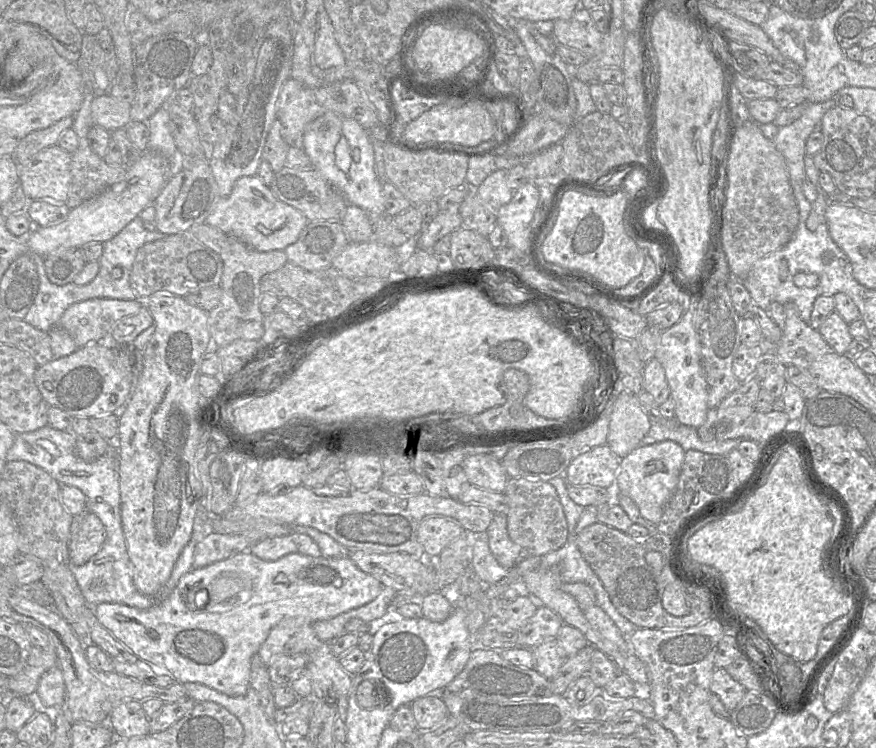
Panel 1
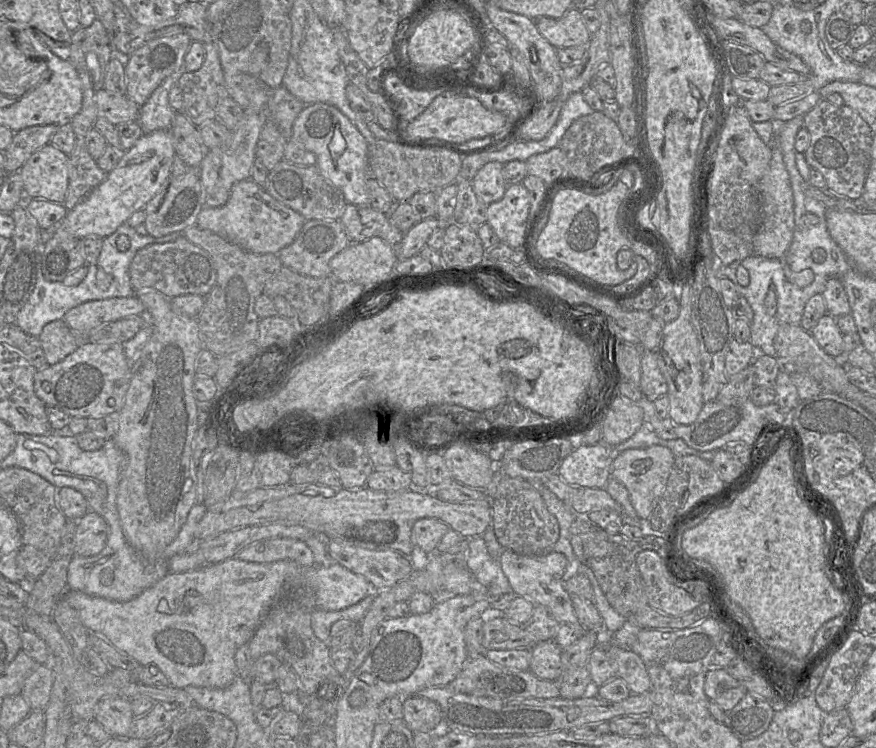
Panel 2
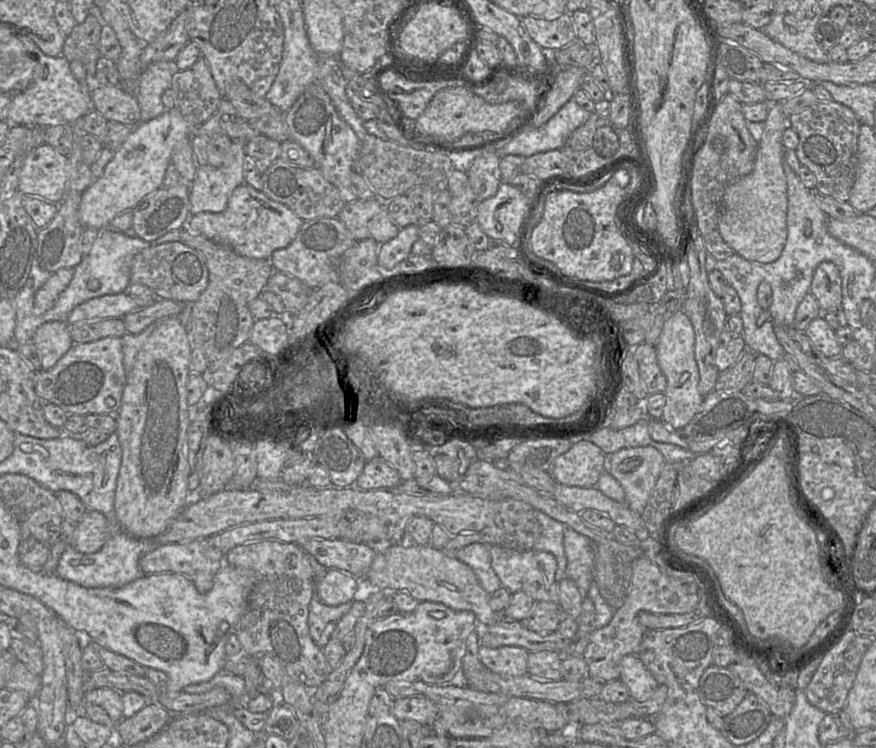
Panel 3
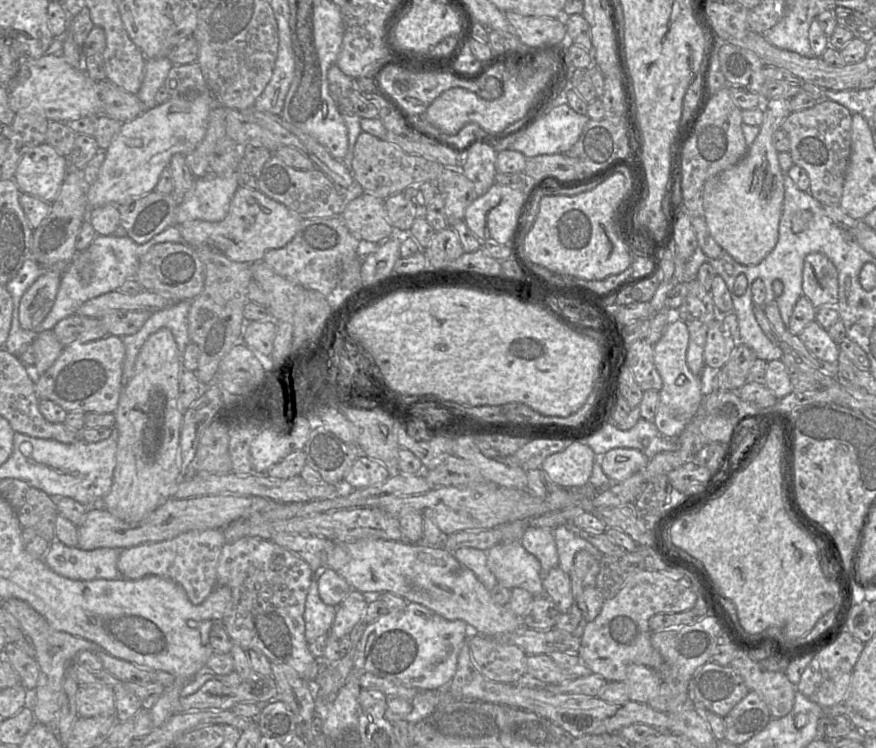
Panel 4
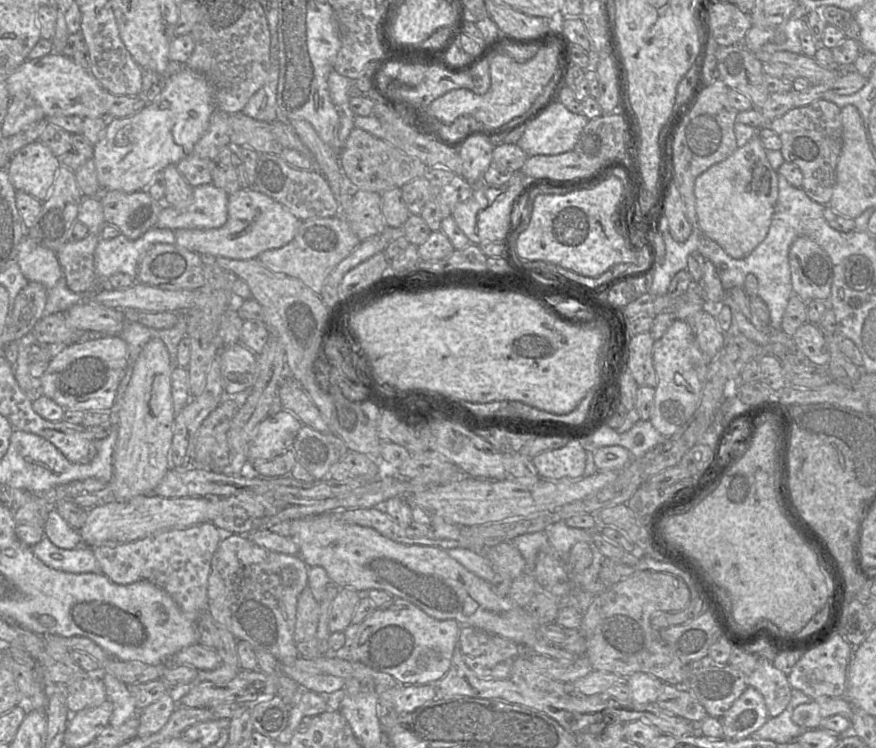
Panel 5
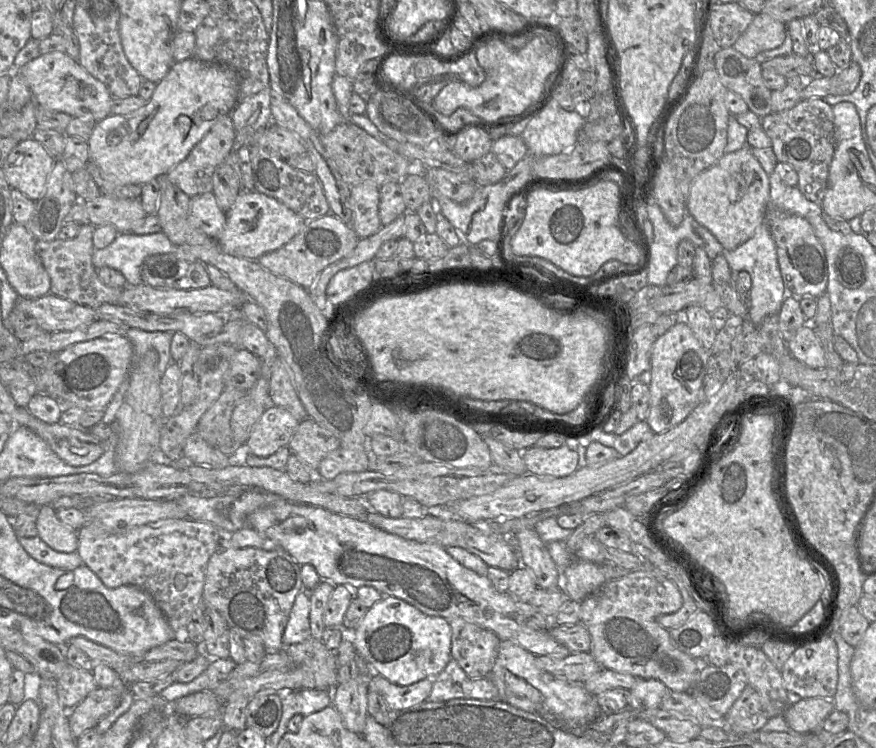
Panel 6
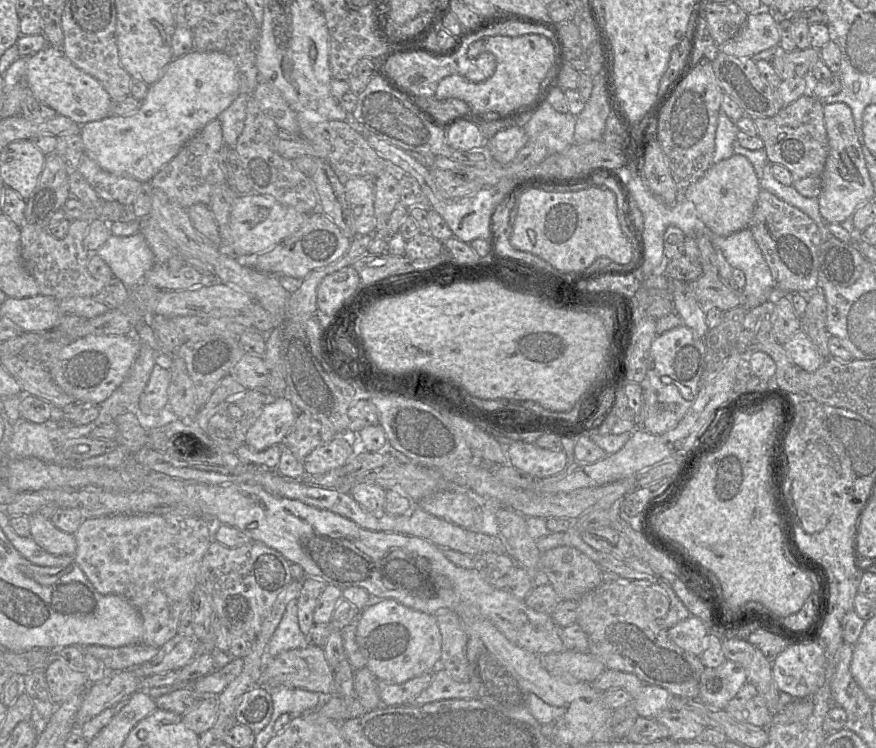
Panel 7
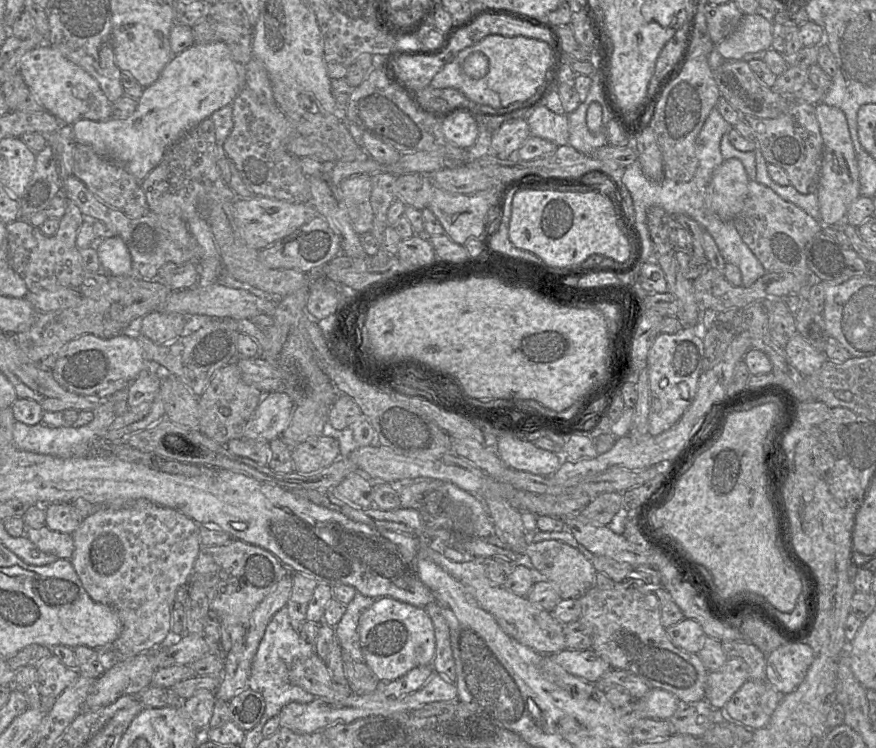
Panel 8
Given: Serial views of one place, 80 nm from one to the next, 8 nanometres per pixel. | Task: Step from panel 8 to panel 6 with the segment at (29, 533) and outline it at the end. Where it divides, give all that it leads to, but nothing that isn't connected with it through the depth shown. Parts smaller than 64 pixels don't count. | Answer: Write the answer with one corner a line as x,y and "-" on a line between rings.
51,505
39,508
35,517
38,537
58,552
71,553
78,550
77,531
60,521

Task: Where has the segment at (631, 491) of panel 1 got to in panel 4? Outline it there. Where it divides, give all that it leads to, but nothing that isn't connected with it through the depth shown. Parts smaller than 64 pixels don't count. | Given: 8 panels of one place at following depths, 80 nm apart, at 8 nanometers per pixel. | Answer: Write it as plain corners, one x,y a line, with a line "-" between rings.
614,448
603,455
601,468
611,483
620,483
644,468
648,461
639,450

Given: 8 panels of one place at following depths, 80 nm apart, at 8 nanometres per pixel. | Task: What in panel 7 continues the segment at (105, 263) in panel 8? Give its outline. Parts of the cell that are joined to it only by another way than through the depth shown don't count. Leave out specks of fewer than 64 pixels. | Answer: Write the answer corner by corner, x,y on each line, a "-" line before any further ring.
140,233
111,235
98,250
89,251
89,256
92,254
100,256
111,268
114,277
129,288
144,282
146,272
154,264
153,252

